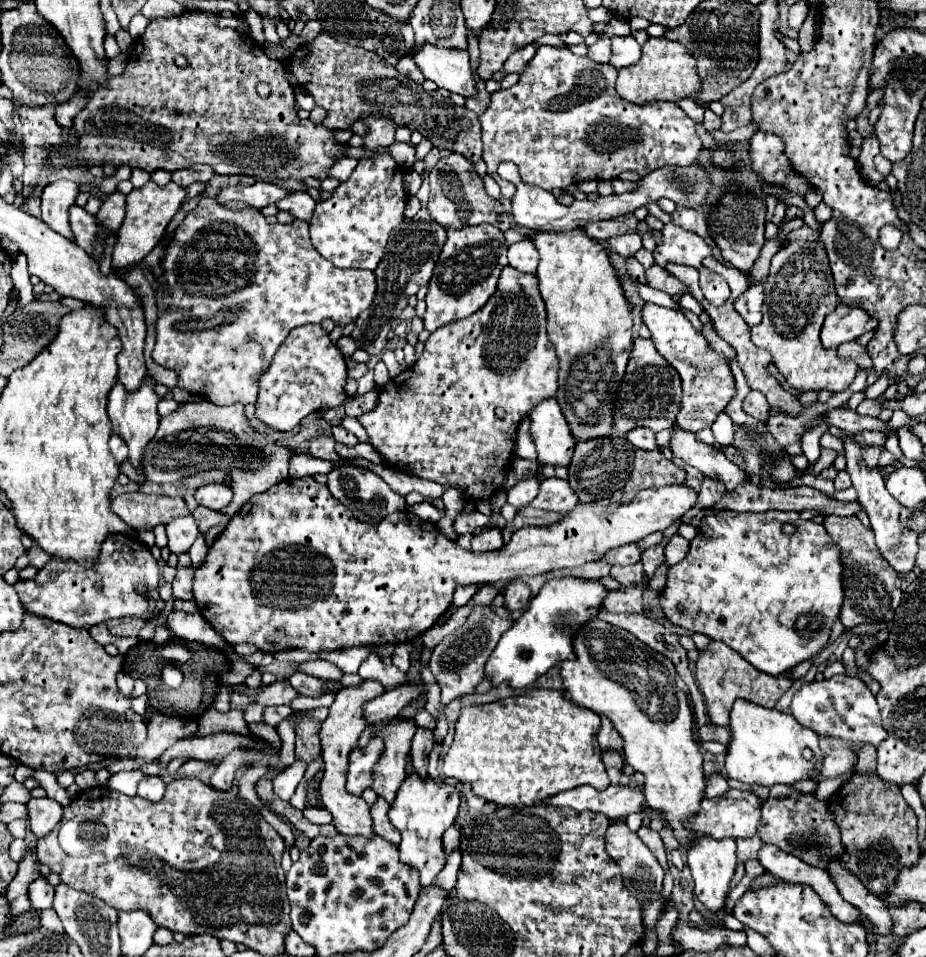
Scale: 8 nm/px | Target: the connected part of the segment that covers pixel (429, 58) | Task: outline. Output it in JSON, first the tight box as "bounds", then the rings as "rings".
{"bounds":[410,44,474,98],"rings":[[[434,44],[412,46],[410,56],[422,70],[424,78],[434,80],[440,88],[448,92],[458,92],[464,98],[474,96],[474,78],[468,62],[468,52],[456,48],[440,48]]]}

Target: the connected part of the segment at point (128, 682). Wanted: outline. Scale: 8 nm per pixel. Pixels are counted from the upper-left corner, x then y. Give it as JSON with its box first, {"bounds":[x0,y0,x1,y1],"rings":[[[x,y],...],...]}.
{"bounds":[117,672,134,699],"rings":[[[124,672],[117,676],[117,685],[119,690],[129,699],[132,699],[132,690],[134,688],[134,679]]]}

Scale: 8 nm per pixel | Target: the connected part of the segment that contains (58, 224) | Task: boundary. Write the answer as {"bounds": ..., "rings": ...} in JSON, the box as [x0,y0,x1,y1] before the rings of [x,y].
{"bounds":[42,180,80,240],"rings":[[[56,180],[56,182],[48,184],[48,186],[44,188],[44,192],[42,192],[42,220],[44,220],[52,230],[60,232],[62,236],[66,236],[66,238],[70,238],[70,240],[72,240],[72,236],[68,236],[68,208],[76,202],[78,192],[80,192],[80,184],[74,184],[72,180]]]}

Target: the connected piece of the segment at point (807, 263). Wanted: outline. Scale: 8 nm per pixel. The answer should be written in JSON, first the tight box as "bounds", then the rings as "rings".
{"bounds":[752,240,858,394],"rings":[[[796,240],[772,258],[762,306],[764,316],[762,322],[752,328],[752,344],[770,352],[778,372],[798,392],[828,390],[836,394],[848,388],[856,376],[858,366],[854,362],[840,360],[836,350],[824,350],[820,344],[822,322],[836,304],[838,296],[834,292],[824,244],[818,240]]]}

